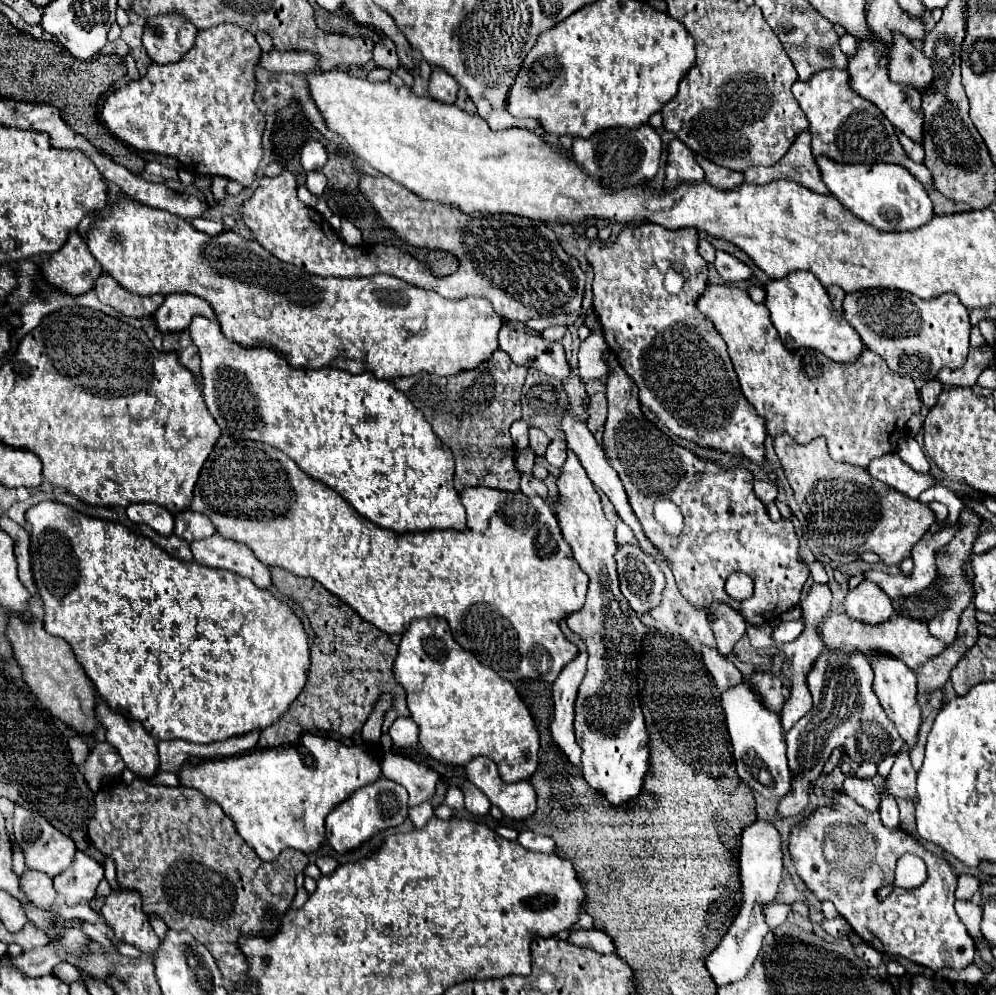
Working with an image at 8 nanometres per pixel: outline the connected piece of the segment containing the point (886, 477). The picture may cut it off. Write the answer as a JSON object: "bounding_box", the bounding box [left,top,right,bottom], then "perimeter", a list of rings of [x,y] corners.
{"bounding_box":[868,452,934,498],"perimeter":[[[890,452],[890,456],[880,456],[878,460],[872,460],[868,466],[868,472],[872,478],[884,482],[886,486],[890,486],[910,498],[918,498],[926,488],[934,486],[930,476],[914,472],[898,456],[898,452]]]}

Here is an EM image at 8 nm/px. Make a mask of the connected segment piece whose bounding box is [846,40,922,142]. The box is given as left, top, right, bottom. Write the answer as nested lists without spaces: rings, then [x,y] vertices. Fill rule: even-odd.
[[[858,40],[856,52],[848,58],[848,76],[850,76],[850,88],[866,98],[868,102],[876,104],[878,110],[908,138],[920,142],[922,140],[922,108],[920,108],[920,92],[914,92],[914,88],[902,88],[900,84],[894,84],[886,72],[886,64],[878,60],[878,52],[874,52],[874,40]]]

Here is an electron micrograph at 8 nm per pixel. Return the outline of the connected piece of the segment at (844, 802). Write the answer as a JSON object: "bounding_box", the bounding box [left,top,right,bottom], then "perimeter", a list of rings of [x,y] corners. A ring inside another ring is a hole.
{"bounding_box":[788,792,976,970],"perimeter":[[[836,792],[834,802],[818,808],[812,816],[792,828],[788,852],[798,876],[818,900],[832,900],[840,916],[856,934],[882,954],[908,958],[930,970],[966,968],[972,964],[976,944],[954,912],[956,874],[950,864],[930,854],[906,830],[886,828],[878,812],[866,812],[846,794]],[[902,854],[918,854],[928,866],[928,880],[920,888],[892,888],[892,894],[878,902],[876,890],[894,884],[896,862]]]}

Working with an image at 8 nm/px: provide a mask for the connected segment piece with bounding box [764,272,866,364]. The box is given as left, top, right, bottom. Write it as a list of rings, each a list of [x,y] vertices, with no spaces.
[[[792,272],[782,280],[772,280],[766,286],[764,306],[770,310],[772,324],[778,328],[778,334],[784,344],[790,342],[792,338],[796,346],[814,348],[824,356],[828,356],[830,360],[842,362],[842,364],[858,360],[858,356],[862,356],[862,352],[866,350],[860,336],[846,322],[844,312],[832,306],[832,300],[826,288],[810,272]]]

